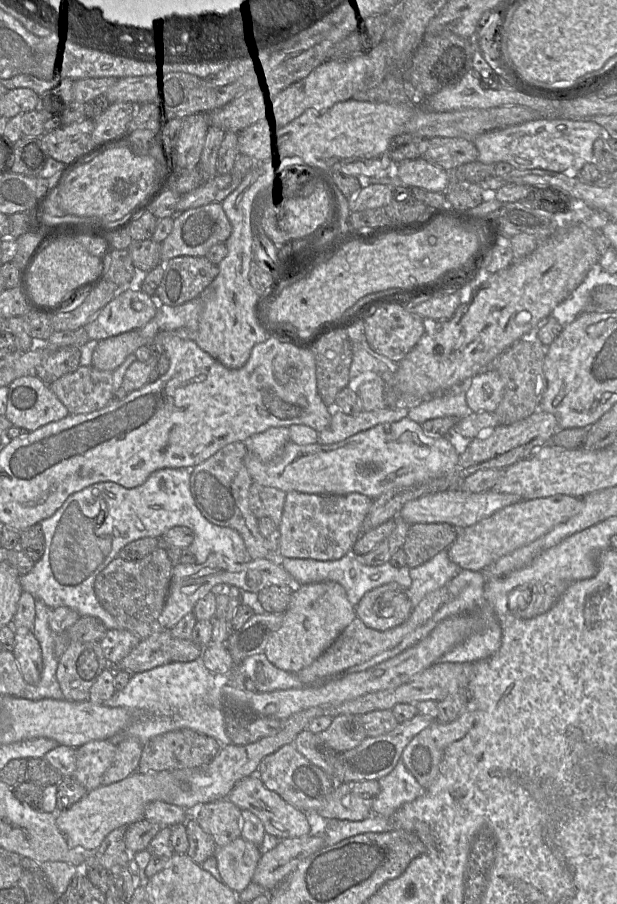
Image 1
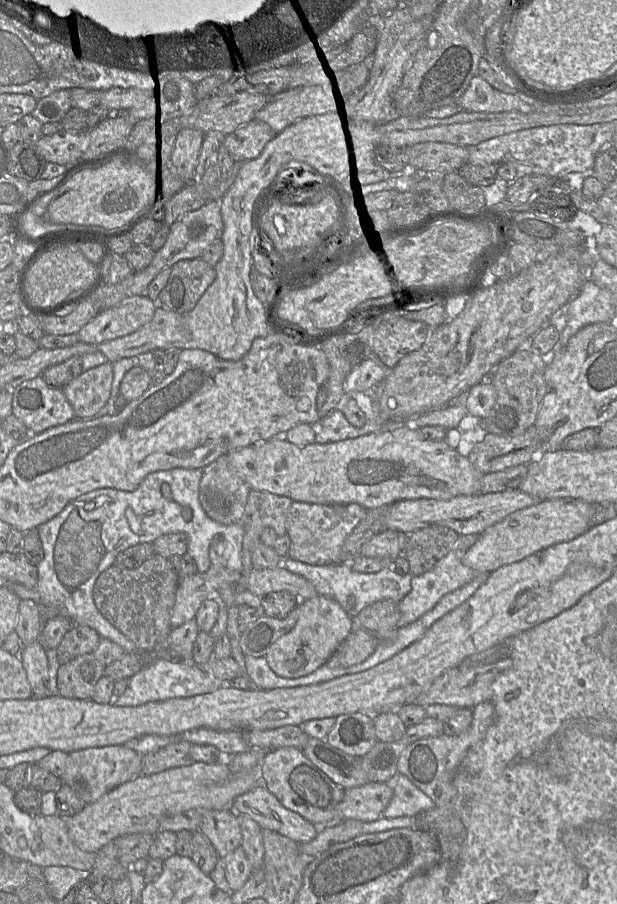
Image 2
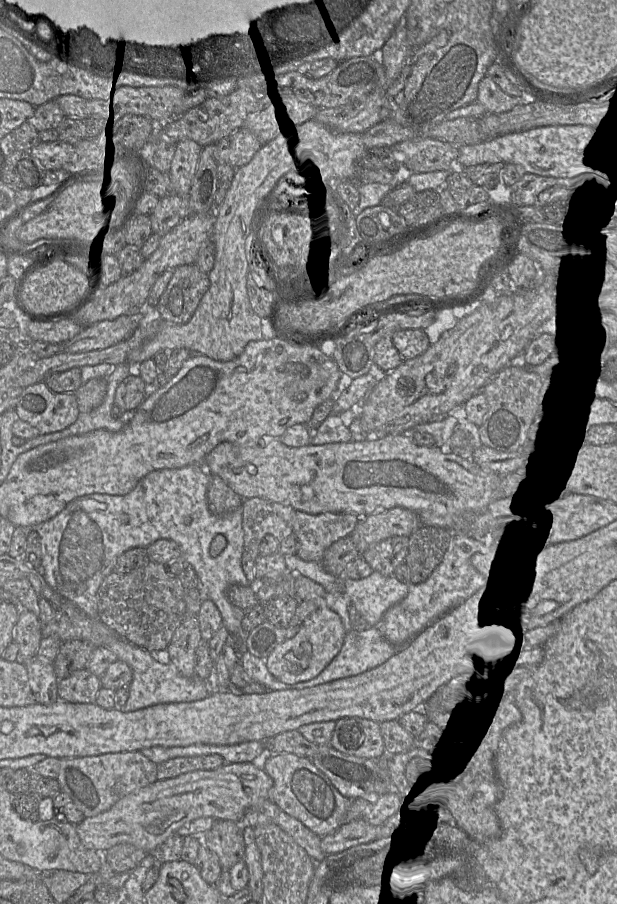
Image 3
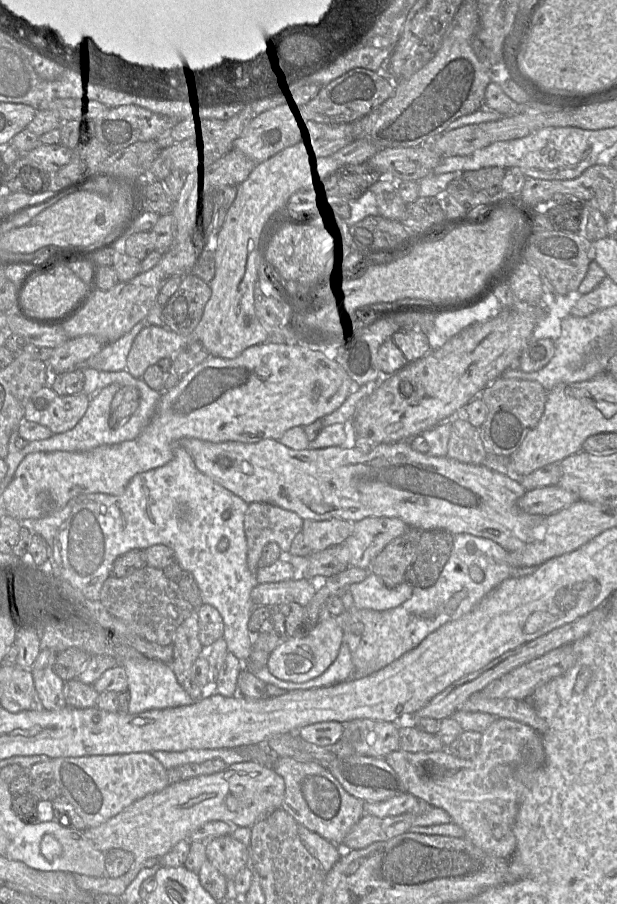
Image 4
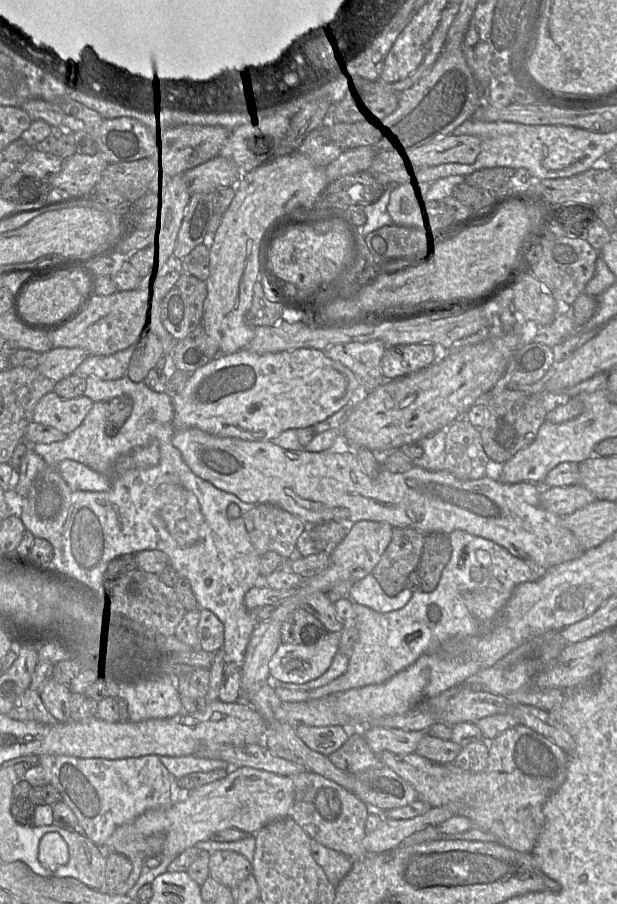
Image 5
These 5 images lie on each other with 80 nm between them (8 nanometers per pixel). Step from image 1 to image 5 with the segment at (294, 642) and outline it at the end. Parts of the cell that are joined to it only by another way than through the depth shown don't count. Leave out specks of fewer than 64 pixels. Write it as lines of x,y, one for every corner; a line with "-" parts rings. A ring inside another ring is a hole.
328,632
313,646
281,643
269,662
270,676
294,684
304,684
322,676
339,651
340,632

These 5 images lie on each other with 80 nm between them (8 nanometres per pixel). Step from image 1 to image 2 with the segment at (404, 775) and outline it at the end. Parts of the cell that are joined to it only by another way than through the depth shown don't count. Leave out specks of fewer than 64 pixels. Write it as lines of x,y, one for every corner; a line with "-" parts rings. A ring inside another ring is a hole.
398,772
386,784
393,790
393,797
382,813
386,819
414,817
435,807
434,802

